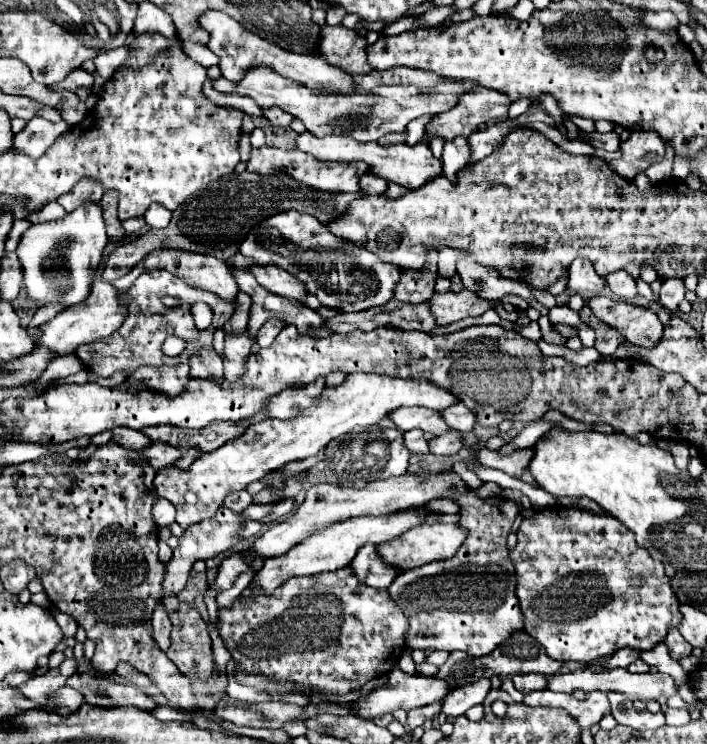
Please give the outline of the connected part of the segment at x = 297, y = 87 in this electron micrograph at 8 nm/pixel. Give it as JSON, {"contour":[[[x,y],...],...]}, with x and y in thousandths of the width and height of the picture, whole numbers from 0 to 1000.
{"contour":[[[358,91],[335,113],[318,108],[315,102],[301,105],[298,110],[307,124],[332,124],[341,129],[352,129],[369,145],[380,145],[380,142],[400,145],[403,151],[423,159],[431,167],[434,177],[446,180],[448,185],[465,183],[465,180],[491,180],[508,191],[536,188],[539,183],[545,183],[550,177],[570,177],[581,161],[587,161],[598,153],[615,156],[615,153],[632,151],[646,140],[652,126],[658,126],[675,116],[672,110],[661,108],[661,110],[649,110],[649,113],[629,110],[618,118],[604,118],[604,121],[593,121],[587,116],[539,116],[539,118],[530,118],[530,124],[499,126],[499,129],[471,129],[471,126],[460,126],[460,124],[443,124],[443,121],[431,118],[429,113],[420,113],[409,105],[400,105],[389,97],[383,97],[380,91]]]}

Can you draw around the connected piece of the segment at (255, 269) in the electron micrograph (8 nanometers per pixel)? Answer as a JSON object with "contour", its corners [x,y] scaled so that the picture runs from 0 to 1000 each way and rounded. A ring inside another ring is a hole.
{"contour":[[[341,341],[330,344],[324,349],[324,355],[332,358],[332,360],[352,360],[361,368],[361,374],[369,384],[375,384],[378,390],[383,390],[386,395],[392,395],[397,401],[429,406],[437,398],[429,376],[423,376],[420,371],[414,371],[412,366],[406,366],[406,363],[389,358],[389,355],[366,358],[355,347],[344,347]]]}

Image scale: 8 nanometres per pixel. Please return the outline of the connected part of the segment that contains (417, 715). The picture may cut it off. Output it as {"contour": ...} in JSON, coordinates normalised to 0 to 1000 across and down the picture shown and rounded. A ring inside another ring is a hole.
{"contour":[[[624,944],[604,946],[604,949],[595,949],[595,952],[587,952],[587,954],[576,957],[576,976],[579,976],[579,978],[598,976],[604,968],[610,968],[612,962],[618,962],[621,957],[624,957]]]}

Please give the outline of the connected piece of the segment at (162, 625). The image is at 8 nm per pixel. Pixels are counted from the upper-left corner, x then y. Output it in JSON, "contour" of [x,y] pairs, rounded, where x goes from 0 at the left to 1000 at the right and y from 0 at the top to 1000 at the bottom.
{"contour":[[[222,812],[216,823],[216,858],[222,860],[228,874],[239,871],[239,852],[242,852],[242,833],[231,812]]]}

